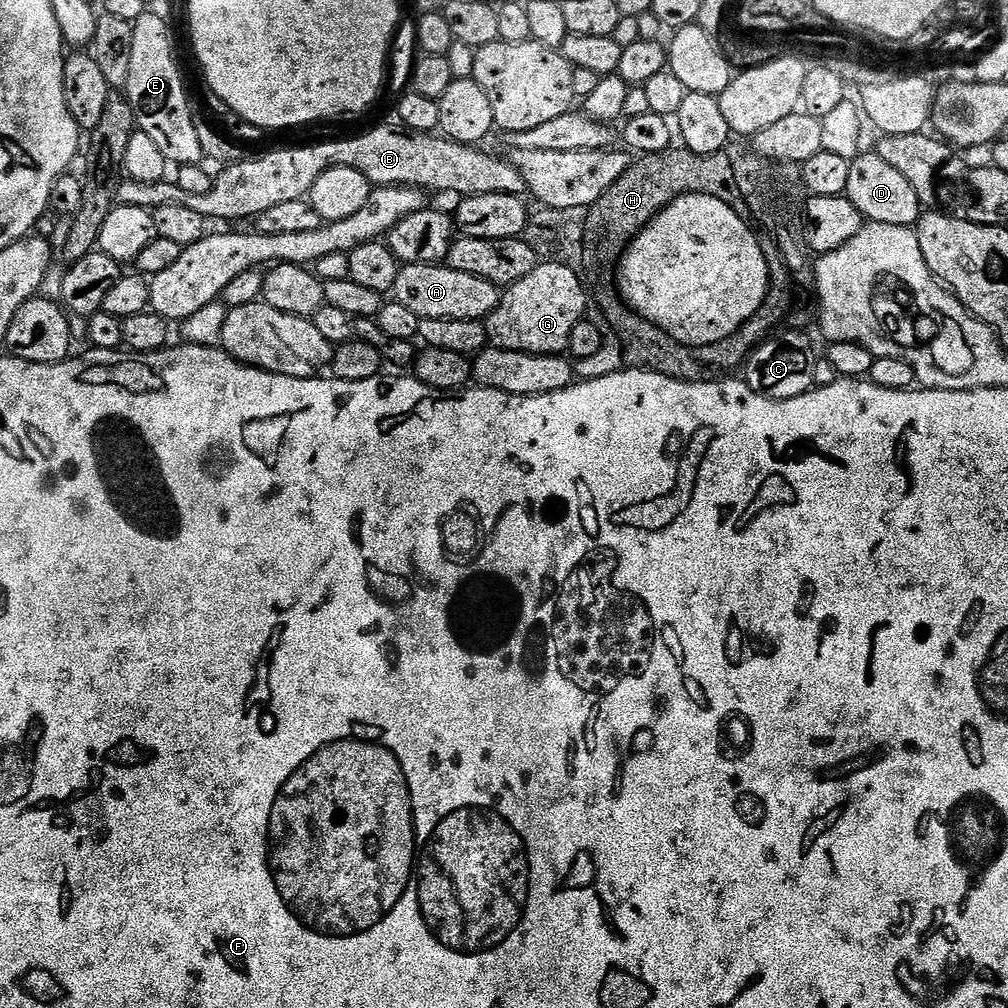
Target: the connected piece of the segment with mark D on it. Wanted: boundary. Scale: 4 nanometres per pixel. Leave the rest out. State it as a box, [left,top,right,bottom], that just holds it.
[844,150,922,228]

